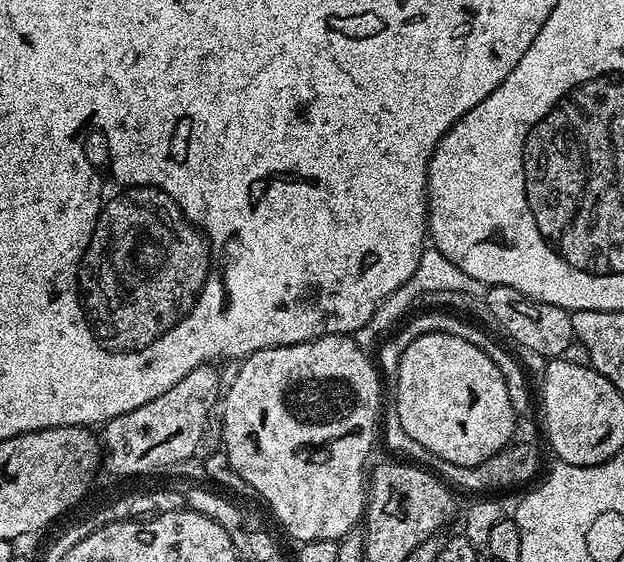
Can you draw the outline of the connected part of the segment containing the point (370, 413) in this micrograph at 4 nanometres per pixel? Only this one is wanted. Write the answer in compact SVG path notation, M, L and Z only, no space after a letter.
M329 333L326 337L318 337L315 341L301 341L300 343L296 343L295 345L285 345L284 347L275 347L274 349L261 349L260 351L256 351L252 356L245 358L241 362L242 365L238 369L238 374L234 377L234 382L229 382L228 388L224 393L224 400L220 405L220 413L222 409L222 445L226 452L229 453L231 457L233 457L234 465L241 469L241 472L246 475L246 477L250 478L250 481L253 481L254 485L257 485L258 489L262 491L262 493L266 494L266 497L270 498L270 501L274 503L274 507L278 510L278 513L281 513L282 520L285 521L286 525L290 527L290 530L293 530L293 533L297 533L298 537L306 537L309 541L336 541L339 542L343 537L346 536L347 533L351 532L355 528L354 525L363 520L364 514L366 512L366 499L368 496L368 485L367 485L367 477L368 477L368 465L366 469L366 460L370 457L370 448L374 445L374 428L379 428L380 425L380 406L384 401L384 392L382 393L382 389L378 386L378 381L380 382L380 373L376 368L375 362L372 360L370 362L371 354L367 352L367 350L361 349L358 346L357 340L353 336L350 335L339 335L337 333Z

